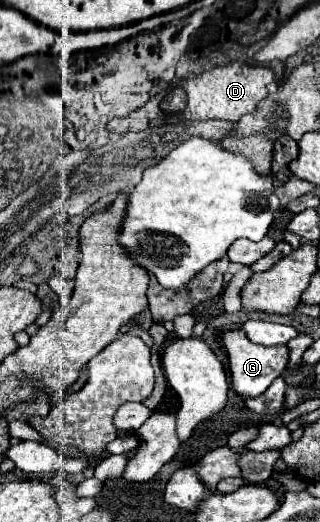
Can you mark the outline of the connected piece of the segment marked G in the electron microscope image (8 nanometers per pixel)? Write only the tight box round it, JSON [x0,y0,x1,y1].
[221,329,289,397]

